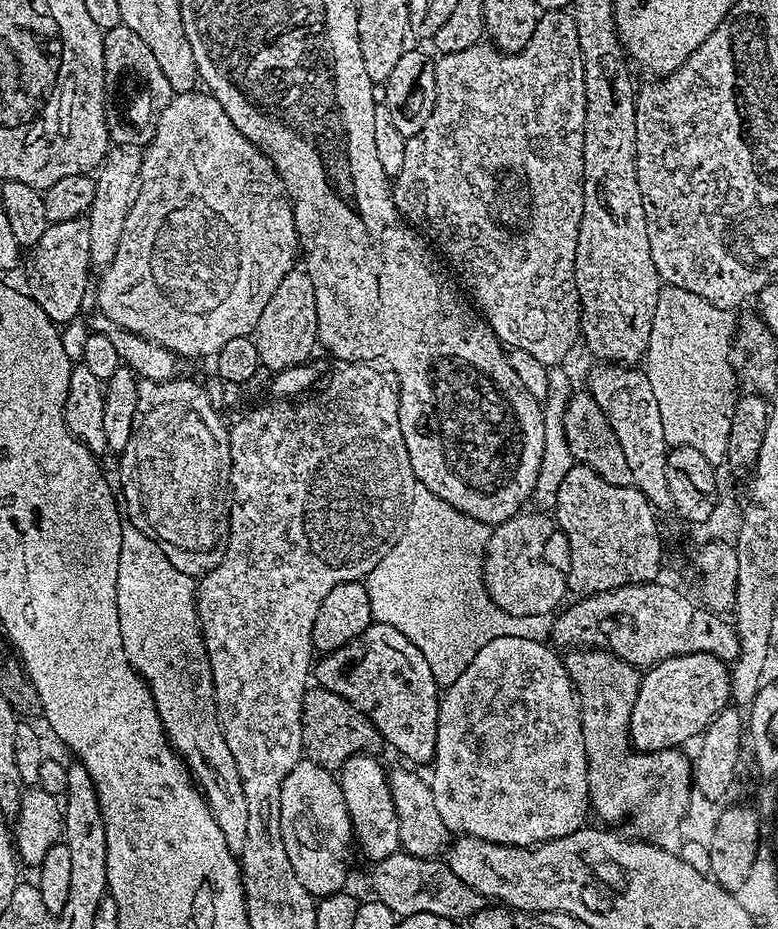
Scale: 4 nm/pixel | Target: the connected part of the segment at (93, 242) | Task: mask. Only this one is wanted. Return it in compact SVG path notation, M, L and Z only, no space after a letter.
M129 144L112 146L109 147L104 163L95 173L94 202L90 202L86 213L90 222L90 258L93 269L108 268L118 254L118 242L122 242L122 230L126 230L126 218L136 197L143 161L144 154L141 149Z

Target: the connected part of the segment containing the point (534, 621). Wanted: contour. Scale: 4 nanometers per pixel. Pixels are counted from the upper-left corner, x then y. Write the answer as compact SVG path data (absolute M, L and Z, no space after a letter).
M417 484L414 494L410 498L410 510L408 517L404 519L404 529L398 542L394 542L394 546L390 546L390 554L386 554L386 558L382 558L382 562L378 562L378 566L374 566L374 570L366 578L373 621L378 624L389 624L402 630L402 634L406 634L406 638L410 638L410 642L414 642L414 646L418 646L418 650L422 650L426 662L430 662L430 671L434 673L437 685L441 689L451 686L458 678L458 674L462 674L462 670L466 670L466 666L472 661L474 654L478 654L478 650L482 650L482 646L486 646L486 642L494 642L494 638L530 638L531 640L547 641L552 635L553 617L551 615L526 614L519 616L518 614L510 614L498 607L490 598L484 585L484 550L487 548L488 539L491 536L492 528L489 525L470 518L464 512L454 510L454 506L450 506L450 502L442 502L442 498L438 498L438 494L430 494L430 490L426 490L426 486Z

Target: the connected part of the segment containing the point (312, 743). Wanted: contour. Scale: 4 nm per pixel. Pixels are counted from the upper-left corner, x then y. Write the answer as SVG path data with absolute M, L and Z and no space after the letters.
M312 686L304 693L302 702L302 742L304 756L333 774L339 773L343 764L352 756L376 754L382 748L380 731L345 698L319 686Z

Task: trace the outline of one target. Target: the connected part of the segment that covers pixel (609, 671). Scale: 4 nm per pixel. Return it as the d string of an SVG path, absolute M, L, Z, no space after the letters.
M582 648L572 650L563 657L564 665L568 671L568 677L572 680L572 687L576 689L576 698L580 705L580 721L582 722L582 738L586 742L586 754L588 755L588 803L593 813L597 812L604 820L624 820L631 814L636 819L636 828L641 837L647 838L653 844L661 846L667 845L667 840L677 839L680 831L680 824L683 816L687 812L688 803L694 793L694 764L691 759L683 756L680 748L667 748L661 752L637 752L632 747L632 742L628 732L630 726L630 716L634 710L634 700L638 698L640 689L641 669L634 664L627 664L622 658L618 658L612 652L605 652L598 648Z

